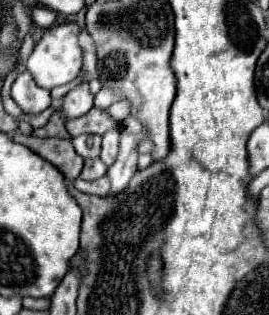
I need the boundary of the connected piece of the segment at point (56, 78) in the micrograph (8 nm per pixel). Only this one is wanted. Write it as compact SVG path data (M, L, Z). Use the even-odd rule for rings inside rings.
M59 24L55 28L45 30L43 38L37 42L33 54L27 58L27 64L25 64L37 86L41 86L45 90L53 90L57 86L69 84L77 78L77 74L81 70L81 64L83 64L81 46L77 42L77 36L79 36L77 24Z

